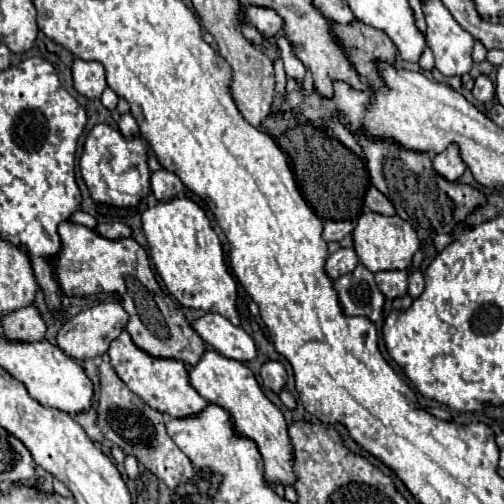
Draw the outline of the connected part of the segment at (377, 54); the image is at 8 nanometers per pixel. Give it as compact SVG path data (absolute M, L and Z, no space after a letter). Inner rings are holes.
M355 21L353 25L333 23L333 31L339 43L349 53L349 61L353 63L357 73L375 89L385 87L385 81L381 79L381 73L377 71L375 63L383 61L393 67L399 55L395 43L383 31L369 27L361 21Z

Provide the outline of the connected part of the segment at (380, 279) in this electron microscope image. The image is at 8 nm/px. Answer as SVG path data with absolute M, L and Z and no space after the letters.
M379 271L379 273L375 273L377 287L389 301L403 297L407 293L407 277L409 277L407 271Z

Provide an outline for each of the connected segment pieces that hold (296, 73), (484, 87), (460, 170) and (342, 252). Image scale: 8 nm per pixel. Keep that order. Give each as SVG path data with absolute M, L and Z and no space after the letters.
M283 35L277 37L277 43L279 43L281 55L283 55L283 63L285 63L285 71L287 71L287 75L289 75L291 79L295 79L297 85L301 85L303 79L305 79L305 67L303 67L303 63L295 57L291 43L289 43Z
M481 75L481 77L477 77L475 79L475 87L473 87L473 97L477 99L477 101L481 101L481 103L487 103L487 101L491 101L493 99L493 93L495 93L495 89L493 89L493 83L489 81L489 77L485 77L485 75Z
M451 143L445 151L435 155L433 157L433 167L435 167L435 171L439 175L443 175L449 181L457 181L465 173L465 169L467 169L467 165L461 159L457 143Z
M339 249L333 255L329 255L325 271L331 279L339 279L345 273L351 273L359 263L359 257L355 253L355 249Z

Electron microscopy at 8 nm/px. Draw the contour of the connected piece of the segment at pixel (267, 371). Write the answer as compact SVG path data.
M265 361L259 375L263 379L263 385L269 387L271 391L275 391L275 393L285 387L287 373L285 373L285 367L279 361Z

